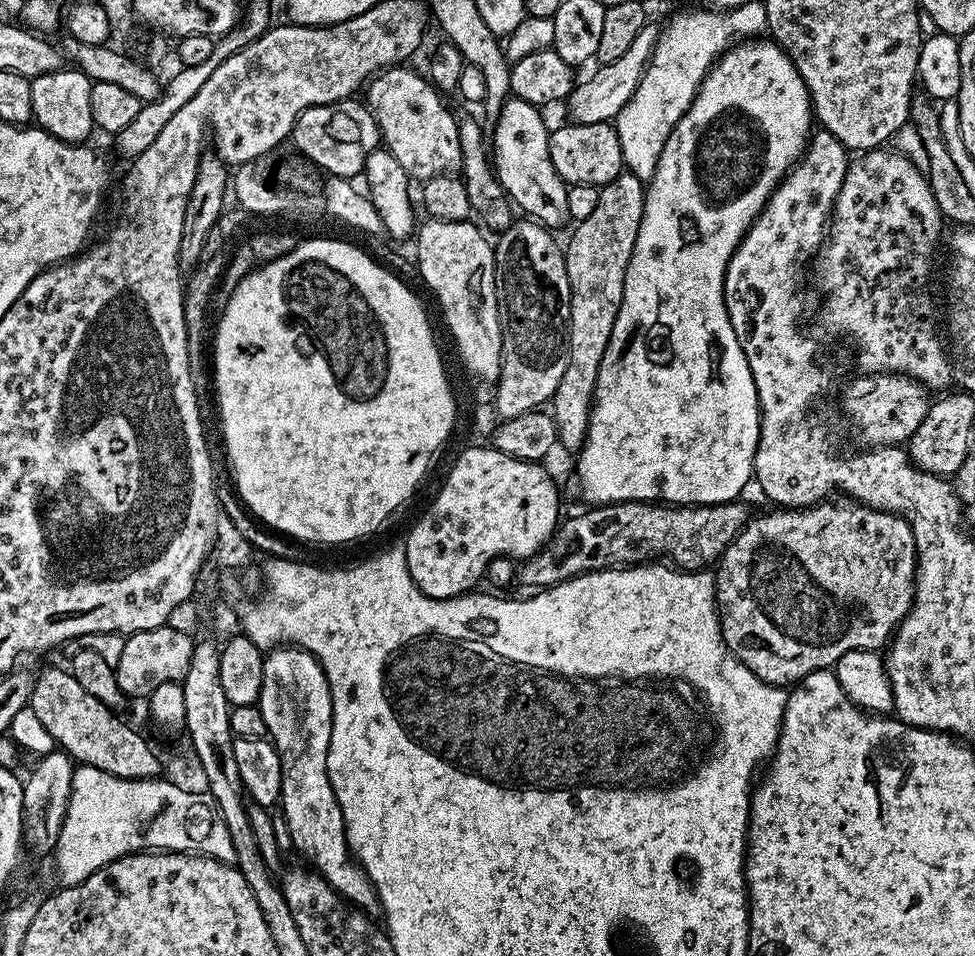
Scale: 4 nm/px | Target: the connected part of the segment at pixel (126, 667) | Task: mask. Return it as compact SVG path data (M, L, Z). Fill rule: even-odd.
M169 626L133 632L125 639L122 646L122 658L116 663L118 686L125 697L141 696L147 698L158 686L166 682L183 681L186 670L190 670L190 654L192 653L193 637L181 630Z

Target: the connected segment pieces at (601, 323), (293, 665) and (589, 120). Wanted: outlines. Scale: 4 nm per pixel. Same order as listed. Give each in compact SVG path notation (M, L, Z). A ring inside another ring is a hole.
M625 170L618 174L609 184L600 188L598 206L584 220L575 225L568 244L564 248L566 274L570 278L570 322L568 323L568 361L566 374L562 374L562 382L558 382L558 390L554 390L550 401L550 412L556 423L556 438L559 447L571 454L579 453L588 439L588 423L592 410L592 395L598 382L598 366L602 366L602 354L606 354L606 346L610 342L610 330L614 330L614 318L618 318L618 310L622 306L622 294L626 286L626 270L630 266L630 258L634 246L638 242L638 226L642 226L644 213L645 181L635 172Z
M295 646L271 649L264 657L258 707L262 722L266 722L267 739L278 750L282 766L278 808L289 827L292 848L300 851L309 860L305 861L349 904L369 914L375 913L380 907L376 887L349 853L342 806L338 806L326 770L332 733L332 695L320 663L309 652Z
M649 22L644 25L642 31L637 34L635 41L630 45L630 50L622 54L614 62L606 62L599 65L589 80L581 79L572 93L568 95L566 107L573 121L578 124L607 124L615 121L616 115L634 98L634 90L638 90L638 82L642 74L647 70L648 63L660 40L661 29L655 28L655 23Z

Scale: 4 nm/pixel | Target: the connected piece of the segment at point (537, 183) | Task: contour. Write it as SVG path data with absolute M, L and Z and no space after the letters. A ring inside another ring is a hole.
M509 98L490 132L490 156L500 185L513 205L519 211L521 208L525 217L543 224L549 230L557 230L570 220L566 206L569 185L564 183L558 170L554 170L554 162L550 162L550 128L544 125L540 112L541 109L535 104Z

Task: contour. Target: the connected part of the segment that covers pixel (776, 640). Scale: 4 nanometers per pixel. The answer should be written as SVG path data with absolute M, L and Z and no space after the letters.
M836 498L831 502L813 504L810 508L780 508L768 512L765 516L753 515L739 535L732 540L715 569L716 603L720 613L720 633L729 650L762 682L777 686L792 686L803 681L805 676L823 668L831 669L850 650L883 649L896 634L896 629L912 609L912 599L916 596L916 569L918 567L918 545L912 525L894 512L870 508L867 504L853 502L848 498Z

